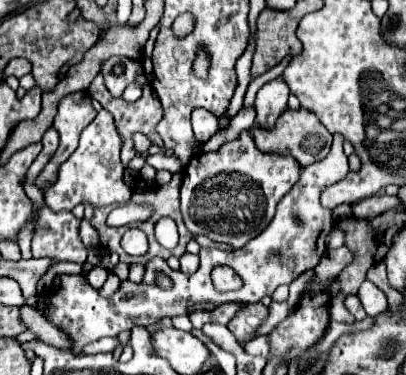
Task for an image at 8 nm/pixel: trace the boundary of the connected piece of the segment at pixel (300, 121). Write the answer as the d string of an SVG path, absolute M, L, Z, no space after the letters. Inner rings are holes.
M287 109L281 119L277 121L277 127L273 127L273 131L265 131L263 127L255 125L253 129L255 133L255 145L263 151L263 153L273 153L273 155L291 155L299 161L301 167L307 167L311 163L317 163L321 159L325 159L325 155L329 153L331 149L331 133L321 127L319 119L315 115L311 115L309 111L305 109L297 109L297 111L291 111ZM311 147L319 147L319 149L311 149Z

